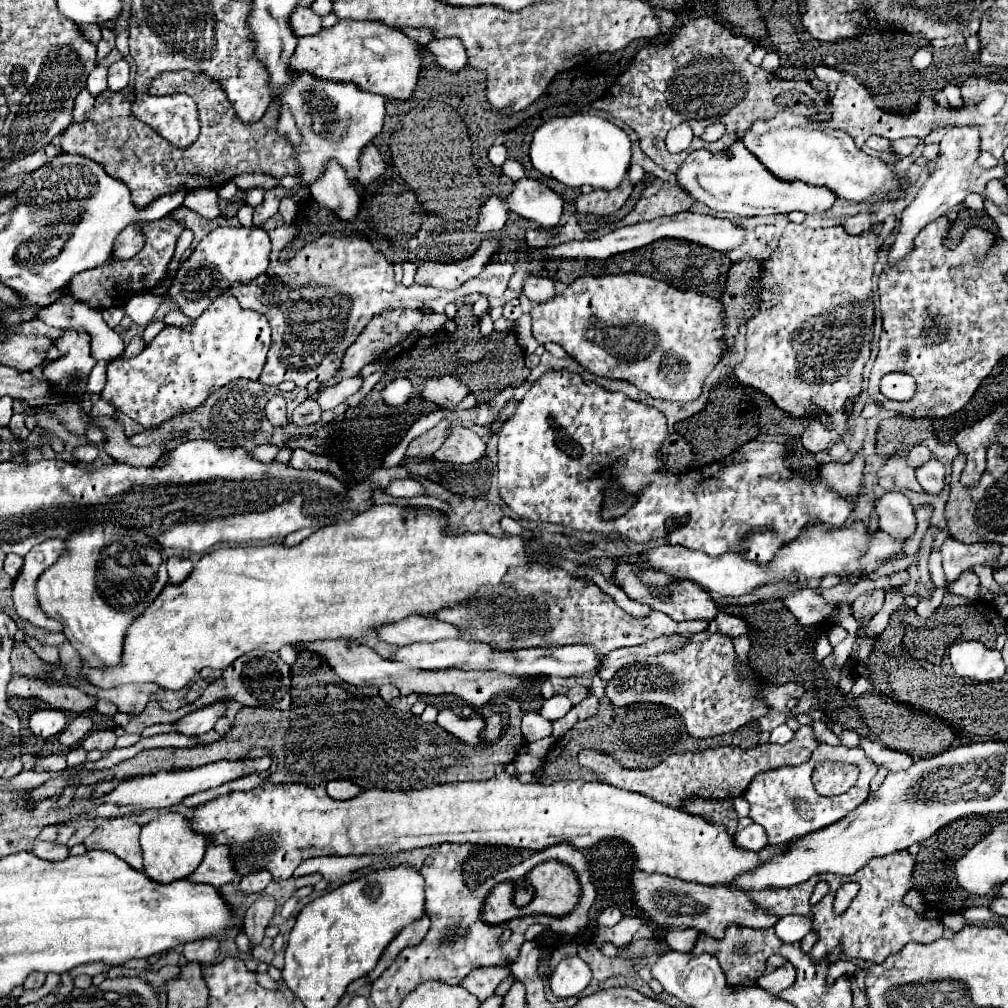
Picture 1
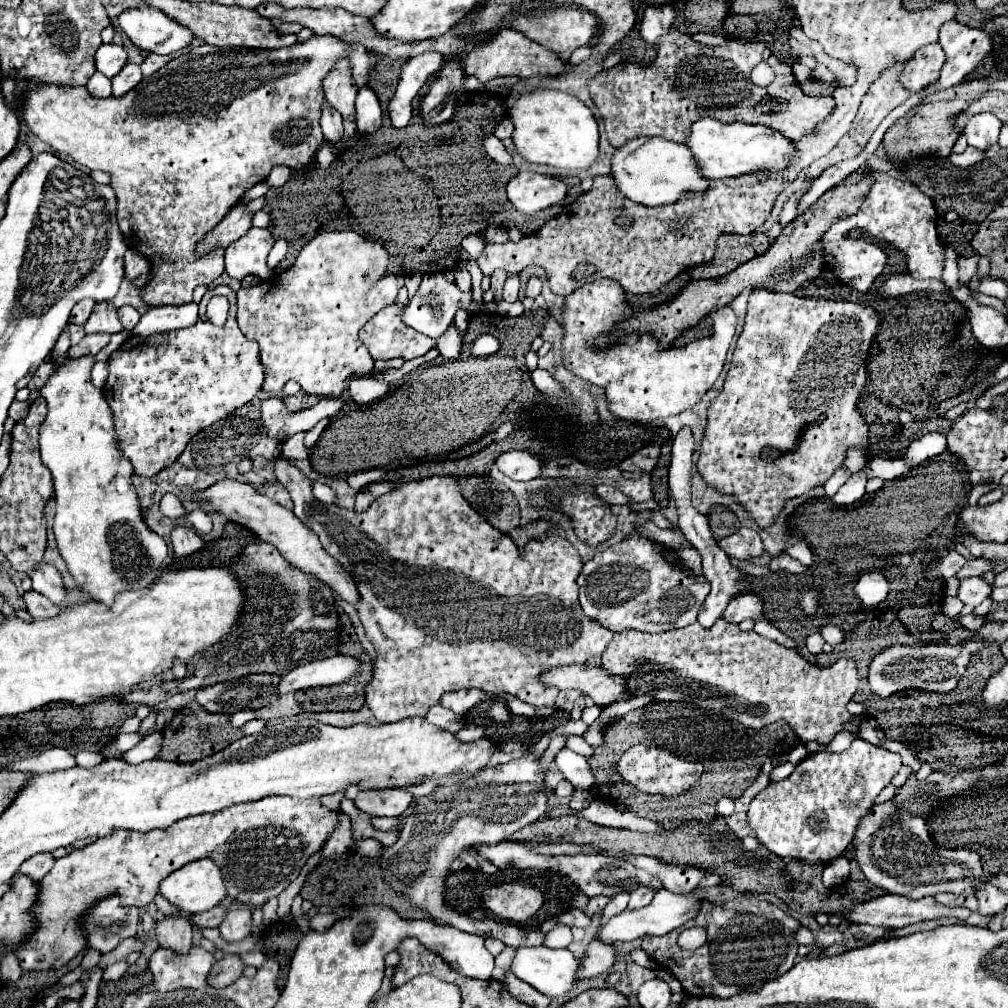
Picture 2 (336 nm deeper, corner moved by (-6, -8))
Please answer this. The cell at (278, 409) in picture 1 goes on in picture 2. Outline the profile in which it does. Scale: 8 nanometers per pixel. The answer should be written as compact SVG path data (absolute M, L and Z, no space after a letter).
M278 457L274 461L274 473L278 477L278 481L288 489L288 493L292 495L294 501L294 515L306 523L308 527L312 527L312 531L316 531L316 535L322 541L322 547L352 575L360 599L356 603L356 611L360 615L360 621L366 629L368 639L372 641L374 649L376 649L376 663L374 663L374 677L372 681L366 685L366 705L372 711L372 715L380 721L380 723L396 723L400 719L406 717L426 717L428 709L438 705L444 693L450 691L458 691L458 689L478 689L484 693L492 693L496 699L504 699L506 695L516 695L520 701L526 701L530 705L536 707L544 707L544 705L554 705L558 691L554 687L544 687L544 683L538 680L538 676L554 667L562 667L562 665L582 665L586 663L590 657L594 655L602 655L602 651L608 647L610 639L612 639L612 631L604 629L602 625L586 619L586 615L580 609L578 603L578 585L576 585L576 577L582 571L582 559L576 551L576 547L562 539L562 537L546 537L544 541L530 541L526 543L526 551L524 555L518 553L516 543L500 533L498 529L494 529L484 517L480 517L470 505L468 501L462 497L458 483L454 477L426 477L420 481L408 481L408 483L400 483L396 485L390 493L380 495L368 511L364 513L356 513L356 511L332 511L334 505L324 505L320 501L316 501L312 497L312 481L306 479L302 475L300 469L292 467L288 459Z

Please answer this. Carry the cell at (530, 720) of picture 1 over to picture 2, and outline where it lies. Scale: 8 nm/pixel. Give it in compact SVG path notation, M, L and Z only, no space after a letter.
M564 747L564 749L558 751L558 755L556 755L556 767L564 773L564 777L578 791L588 791L590 793L598 785L596 779L594 779L594 775L592 775L592 769L590 769L588 761L582 755L570 751L568 747Z

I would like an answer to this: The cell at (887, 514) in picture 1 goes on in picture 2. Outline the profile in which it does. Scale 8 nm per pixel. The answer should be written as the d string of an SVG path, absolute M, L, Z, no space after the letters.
M970 577L966 581L960 581L958 597L964 601L966 607L978 607L990 595L992 595L992 585L986 583L982 577Z

